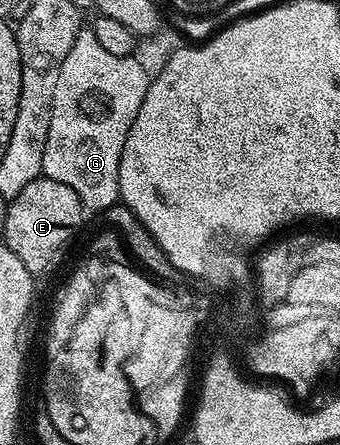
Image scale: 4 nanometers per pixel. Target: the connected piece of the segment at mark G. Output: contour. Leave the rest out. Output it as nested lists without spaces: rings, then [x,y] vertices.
[[[81,30],[74,38],[74,46],[70,46],[70,54],[66,54],[66,62],[62,62],[58,87],[54,90],[54,114],[50,118],[50,134],[42,150],[42,173],[54,182],[70,186],[85,209],[103,210],[120,200],[118,166],[122,146],[126,146],[126,134],[130,134],[130,126],[134,118],[138,118],[138,110],[142,107],[142,98],[146,98],[149,83],[150,77],[133,55],[110,54],[91,30]]]

